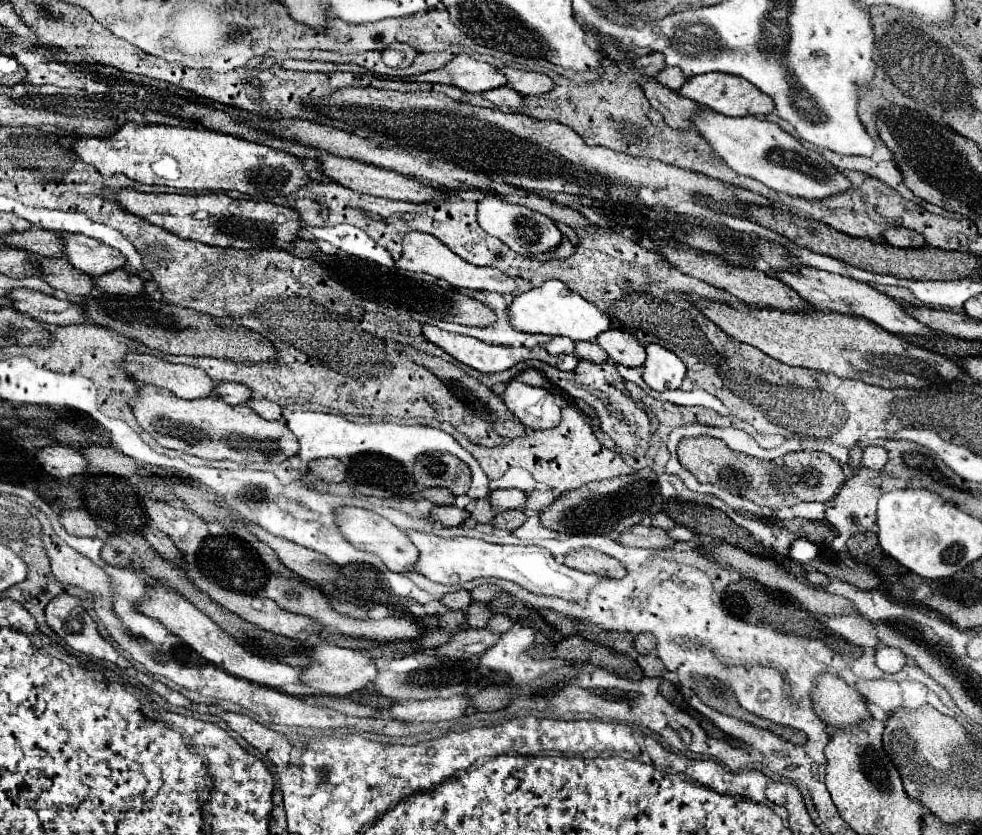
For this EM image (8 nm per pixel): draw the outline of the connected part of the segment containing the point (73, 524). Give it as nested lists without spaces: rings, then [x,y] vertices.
[[[78,509],[78,511],[62,511],[60,521],[62,521],[64,529],[70,535],[76,535],[76,537],[98,537],[100,535],[98,523],[84,509]]]

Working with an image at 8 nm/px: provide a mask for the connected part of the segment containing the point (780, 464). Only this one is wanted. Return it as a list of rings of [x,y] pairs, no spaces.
[[[686,437],[678,443],[680,463],[702,483],[714,483],[734,495],[742,495],[756,505],[782,509],[802,501],[828,501],[836,489],[846,481],[846,475],[836,459],[820,451],[786,453],[774,461],[754,459],[744,453],[732,451],[724,441],[714,437]]]

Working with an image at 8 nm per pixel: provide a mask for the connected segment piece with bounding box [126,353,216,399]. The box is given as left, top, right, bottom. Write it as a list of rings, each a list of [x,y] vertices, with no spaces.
[[[154,355],[126,357],[126,371],[136,381],[168,389],[182,399],[204,399],[216,389],[216,383],[202,369],[174,365]]]

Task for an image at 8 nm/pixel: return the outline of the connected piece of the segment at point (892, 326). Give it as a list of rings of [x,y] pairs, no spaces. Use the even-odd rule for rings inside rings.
[[[798,267],[798,273],[776,273],[778,279],[782,279],[786,285],[790,285],[792,289],[798,291],[800,297],[804,297],[808,303],[816,305],[820,311],[836,311],[836,313],[846,313],[846,315],[856,315],[856,317],[864,317],[876,325],[880,325],[882,329],[896,333],[896,335],[920,335],[920,337],[932,337],[938,335],[934,329],[930,329],[928,325],[920,323],[918,319],[910,317],[908,311],[896,303],[892,297],[880,293],[878,289],[866,285],[866,283],[858,283],[850,277],[842,277],[842,275],[834,275],[828,271],[820,271],[820,269],[812,269],[812,267]]]

